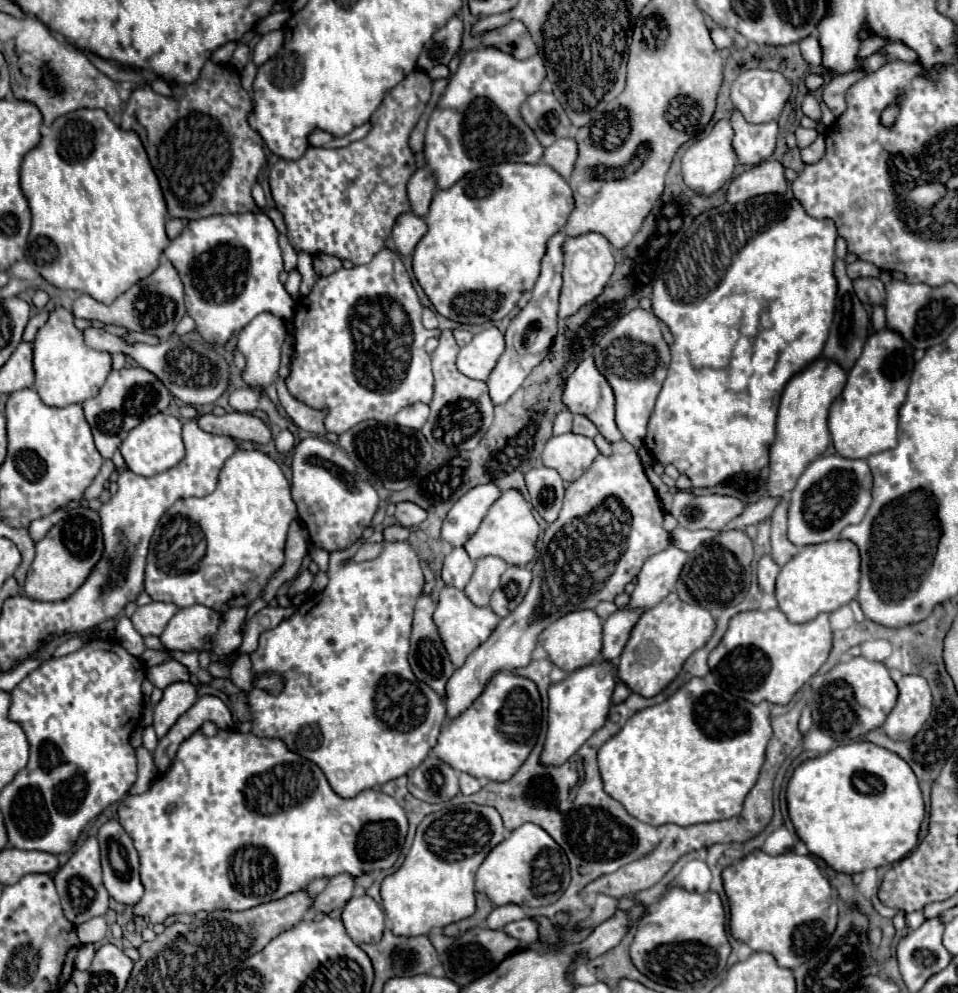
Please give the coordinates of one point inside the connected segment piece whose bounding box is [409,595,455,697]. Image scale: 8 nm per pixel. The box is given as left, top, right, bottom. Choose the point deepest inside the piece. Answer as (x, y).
(428, 659)

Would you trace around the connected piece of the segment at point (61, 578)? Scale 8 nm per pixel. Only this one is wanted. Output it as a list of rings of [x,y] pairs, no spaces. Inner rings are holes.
[[[89,507],[67,511],[67,515],[55,523],[49,533],[35,545],[35,559],[31,571],[27,571],[25,593],[33,601],[63,601],[73,595],[89,577],[93,567],[103,555],[103,535],[99,513]]]

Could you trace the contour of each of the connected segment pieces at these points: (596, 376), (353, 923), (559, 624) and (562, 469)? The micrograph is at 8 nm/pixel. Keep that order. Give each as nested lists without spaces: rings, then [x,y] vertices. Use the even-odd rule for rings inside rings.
[[[593,357],[583,359],[579,363],[577,371],[569,377],[569,383],[565,385],[565,391],[563,391],[563,403],[569,407],[571,413],[579,413],[579,415],[585,415],[587,419],[591,419],[597,425],[599,433],[609,443],[617,443],[617,441],[623,439],[621,431],[615,425],[615,395],[613,395],[613,389],[609,385],[609,381],[597,371]]]
[[[355,895],[343,909],[343,925],[357,945],[379,943],[385,929],[385,915],[369,895]]]
[[[573,611],[567,613],[565,617],[559,617],[555,623],[551,623],[545,631],[539,635],[539,643],[545,647],[549,659],[565,669],[567,673],[577,671],[601,657],[601,619],[597,617],[595,611]]]
[[[577,433],[555,435],[547,441],[543,449],[543,465],[557,469],[557,473],[565,481],[573,481],[581,477],[581,471],[593,463],[599,449],[595,447],[591,437]]]

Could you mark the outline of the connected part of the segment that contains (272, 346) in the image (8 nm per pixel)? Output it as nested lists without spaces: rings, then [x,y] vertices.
[[[261,313],[249,325],[243,327],[243,331],[239,333],[237,349],[245,355],[245,361],[247,361],[245,369],[243,369],[243,381],[249,387],[265,389],[275,381],[277,371],[279,371],[279,359],[281,359],[283,341],[285,341],[285,325],[283,325],[283,319],[277,319],[275,315]]]

